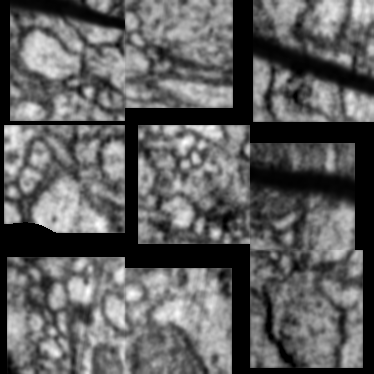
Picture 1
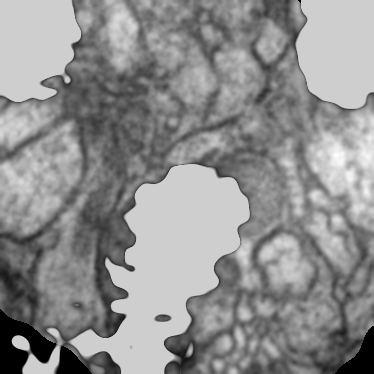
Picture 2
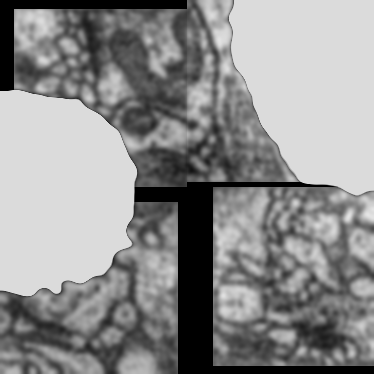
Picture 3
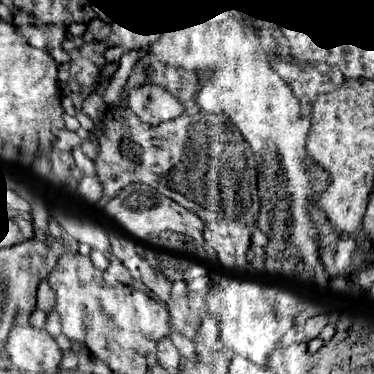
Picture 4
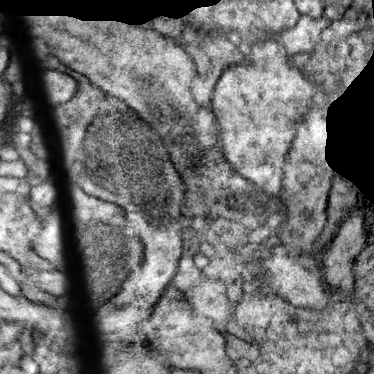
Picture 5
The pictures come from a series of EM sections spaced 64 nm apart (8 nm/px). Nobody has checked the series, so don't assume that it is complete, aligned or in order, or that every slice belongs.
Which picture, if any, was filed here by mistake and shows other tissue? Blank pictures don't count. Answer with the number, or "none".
none

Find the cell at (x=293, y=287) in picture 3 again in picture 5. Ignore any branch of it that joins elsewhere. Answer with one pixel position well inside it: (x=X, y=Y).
(x=236, y=349)

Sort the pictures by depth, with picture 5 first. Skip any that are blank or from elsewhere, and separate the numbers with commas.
5, 2, 4, 1, 3

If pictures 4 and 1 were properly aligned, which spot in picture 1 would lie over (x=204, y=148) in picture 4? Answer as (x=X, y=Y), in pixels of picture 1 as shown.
(x=155, y=373)

